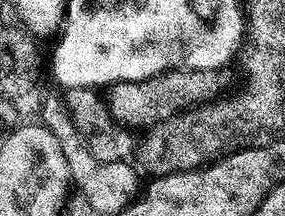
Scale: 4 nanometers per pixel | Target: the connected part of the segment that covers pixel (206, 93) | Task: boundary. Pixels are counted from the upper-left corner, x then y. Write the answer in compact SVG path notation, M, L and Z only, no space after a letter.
M167 69L164 75L109 86L107 93L110 94L104 97L104 105L117 124L131 131L145 130L185 112L189 107L217 98L223 92L222 75L219 69Z

